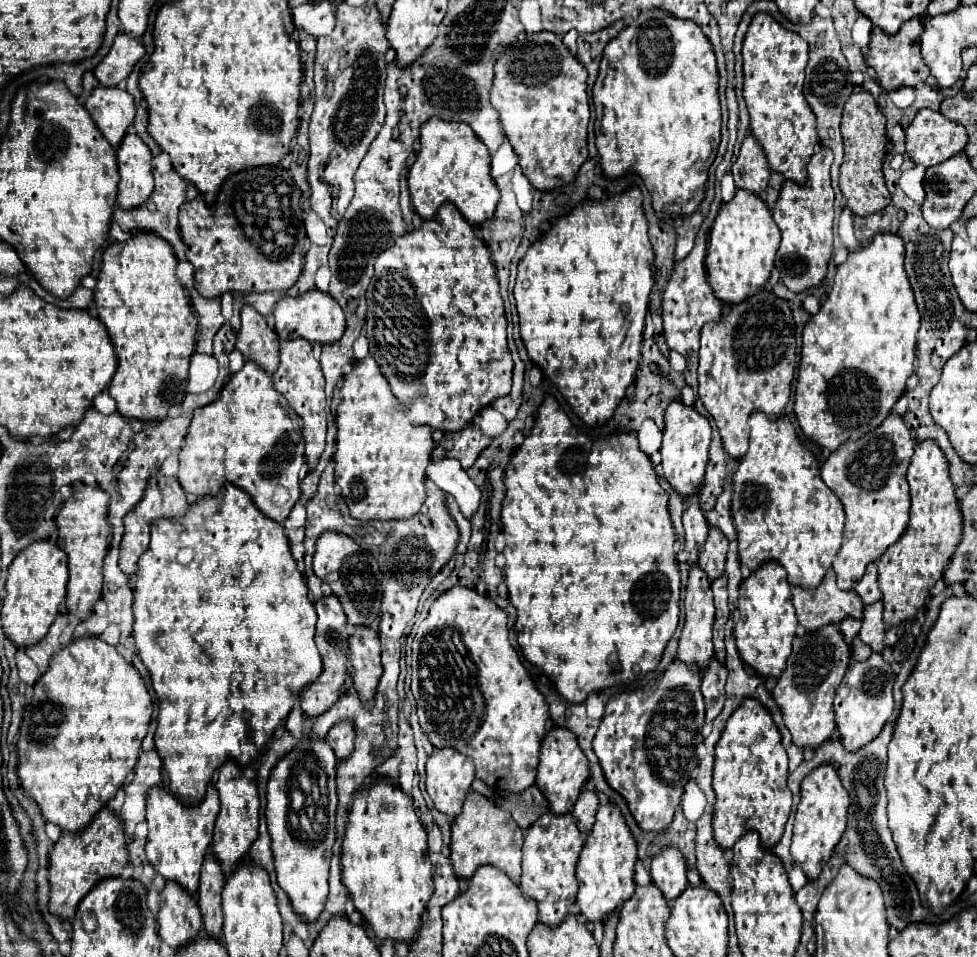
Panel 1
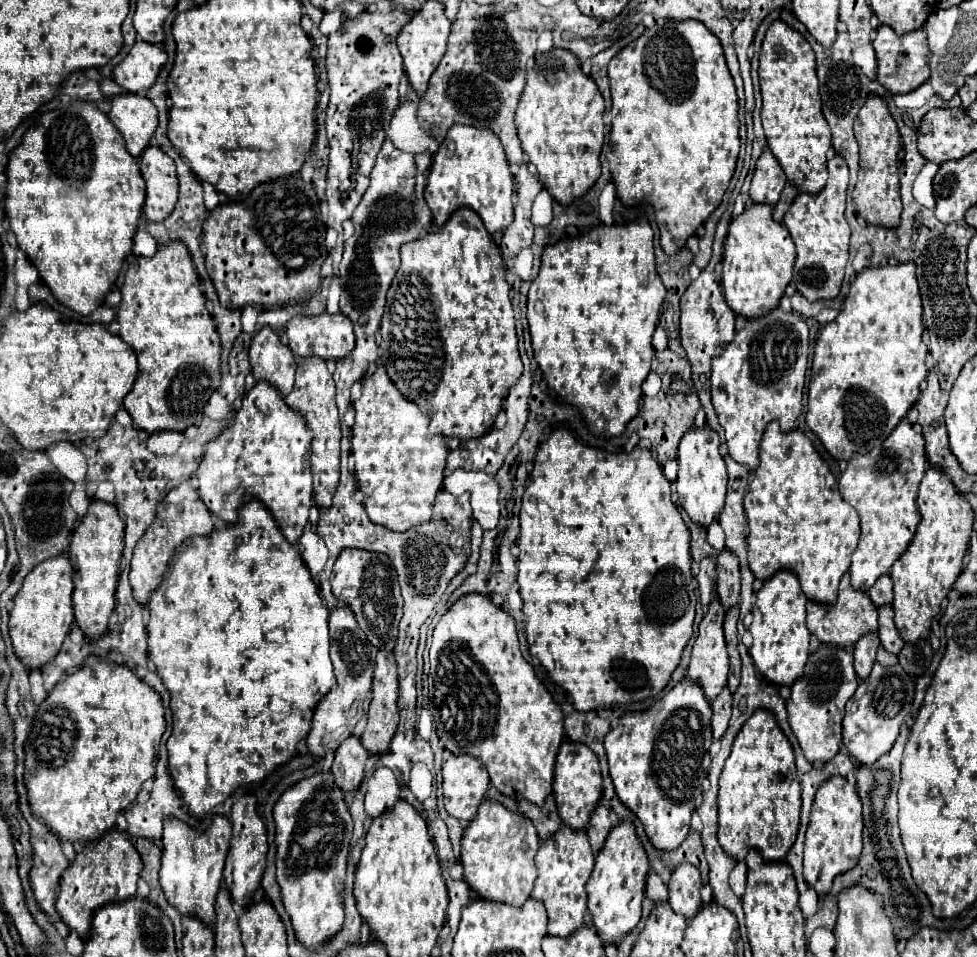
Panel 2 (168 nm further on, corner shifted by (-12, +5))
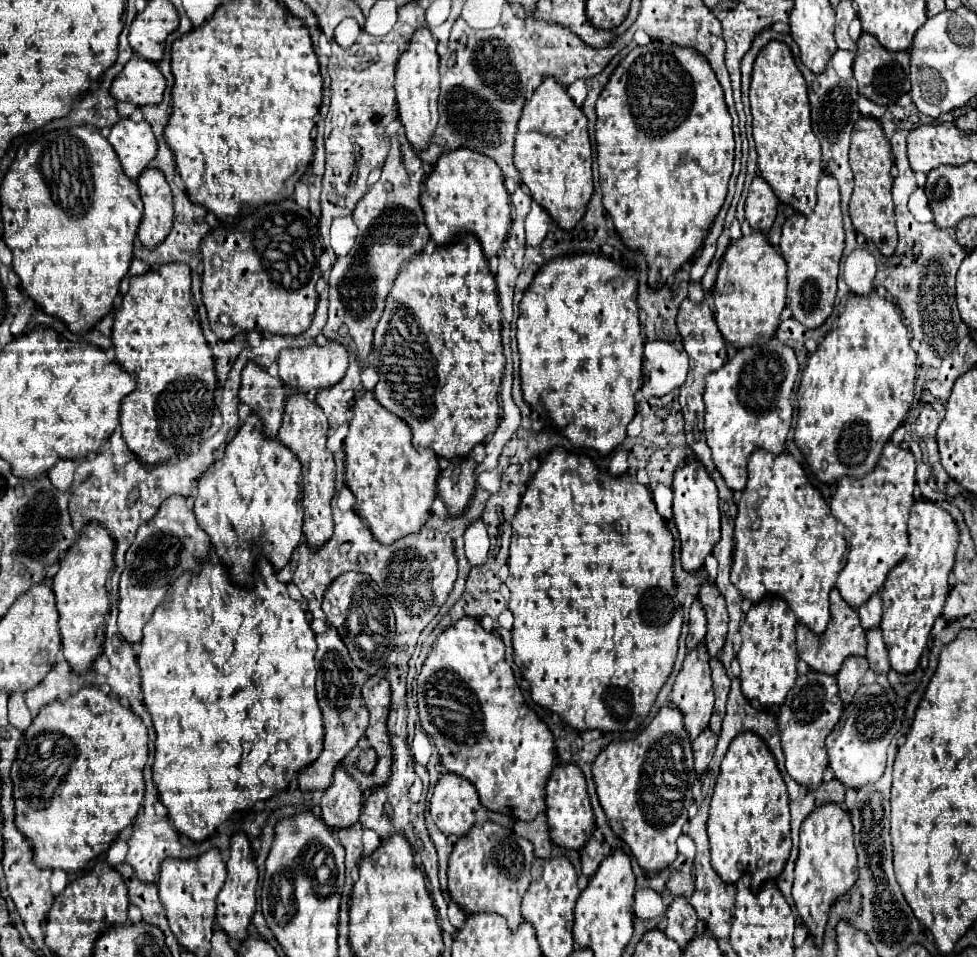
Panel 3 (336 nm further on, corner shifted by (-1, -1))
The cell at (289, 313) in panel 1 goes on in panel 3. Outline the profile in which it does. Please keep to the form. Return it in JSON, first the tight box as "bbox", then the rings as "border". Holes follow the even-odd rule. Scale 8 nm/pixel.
{"bbox":[279,342,347,392],"border":[[[327,342],[323,346],[311,344],[305,348],[283,348],[279,354],[279,378],[285,384],[291,384],[297,392],[311,392],[337,384],[343,378],[347,366],[347,350],[343,350],[343,346],[339,346],[337,342]]]}

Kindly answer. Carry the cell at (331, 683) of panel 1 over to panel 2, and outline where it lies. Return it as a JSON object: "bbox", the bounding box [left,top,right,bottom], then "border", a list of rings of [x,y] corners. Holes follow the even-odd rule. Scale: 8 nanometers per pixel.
{"bbox":[306,608,376,760],"border":[[[334,608],[330,612],[330,658],[334,664],[334,676],[338,686],[330,690],[318,704],[312,720],[312,730],[306,738],[306,746],[314,760],[326,756],[326,752],[336,752],[340,742],[352,736],[354,726],[364,716],[364,702],[372,688],[372,674],[376,664],[376,648],[366,640],[366,634],[360,630],[354,612],[350,608]]]}

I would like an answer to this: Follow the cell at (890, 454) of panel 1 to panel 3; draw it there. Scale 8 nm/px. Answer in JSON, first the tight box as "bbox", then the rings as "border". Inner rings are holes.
{"bbox":[831,440,915,608],"border":[[[891,440],[885,444],[877,466],[863,478],[843,476],[831,496],[831,514],[851,530],[851,544],[847,564],[837,578],[837,588],[851,608],[859,608],[873,592],[877,592],[887,572],[905,558],[907,542],[907,516],[913,504],[915,488],[915,458],[909,450],[895,446]]]}

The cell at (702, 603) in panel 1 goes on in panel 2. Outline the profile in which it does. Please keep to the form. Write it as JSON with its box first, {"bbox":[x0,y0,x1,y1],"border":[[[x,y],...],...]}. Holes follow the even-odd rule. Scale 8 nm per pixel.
{"bbox":[686,600,728,702],"border":[[[714,600],[698,626],[698,638],[692,646],[692,658],[686,674],[692,682],[696,682],[704,690],[704,696],[708,702],[712,702],[724,690],[726,678],[728,678],[728,652],[726,652],[722,622],[724,622],[724,608],[718,600]]]}

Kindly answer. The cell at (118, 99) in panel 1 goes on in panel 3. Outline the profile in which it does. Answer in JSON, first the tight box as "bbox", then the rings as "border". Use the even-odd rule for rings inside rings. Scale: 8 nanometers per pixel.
{"bbox":[107,118,157,180],"border":[[[121,118],[115,126],[111,126],[107,140],[115,148],[123,172],[131,180],[137,180],[157,154],[157,140],[145,120],[135,122],[131,118]]]}

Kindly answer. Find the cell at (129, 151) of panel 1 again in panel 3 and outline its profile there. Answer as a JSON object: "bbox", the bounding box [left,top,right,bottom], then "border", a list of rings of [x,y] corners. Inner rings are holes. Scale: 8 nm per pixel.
{"bbox":[137,168,173,248],"border":[[[147,168],[139,176],[137,186],[141,190],[141,198],[145,204],[137,236],[147,248],[155,248],[163,242],[163,238],[167,238],[173,224],[171,188],[165,180],[165,174],[157,168]]]}

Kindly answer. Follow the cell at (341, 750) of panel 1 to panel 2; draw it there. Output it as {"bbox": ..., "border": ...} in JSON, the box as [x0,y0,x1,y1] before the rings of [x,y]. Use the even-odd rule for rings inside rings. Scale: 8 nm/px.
{"bbox":[332,736,368,792],"border":[[[356,736],[346,738],[340,744],[332,764],[334,784],[338,784],[342,792],[356,792],[364,780],[366,760],[368,760],[368,752],[362,748],[360,738]]]}

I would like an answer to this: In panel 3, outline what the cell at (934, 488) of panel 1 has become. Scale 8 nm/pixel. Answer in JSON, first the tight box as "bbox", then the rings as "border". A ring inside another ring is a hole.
{"bbox":[879,498,959,674],"border":[[[927,498],[913,502],[909,514],[909,554],[887,574],[887,580],[879,592],[883,598],[883,640],[889,650],[891,668],[899,674],[915,670],[933,622],[943,610],[949,594],[949,572],[953,570],[957,542],[959,530],[947,510],[935,502],[927,502]]]}

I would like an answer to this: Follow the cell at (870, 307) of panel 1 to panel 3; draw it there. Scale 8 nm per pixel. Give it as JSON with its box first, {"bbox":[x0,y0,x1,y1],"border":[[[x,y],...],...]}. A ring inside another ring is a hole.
{"bbox":[795,290,917,482],"border":[[[873,290],[867,296],[851,294],[837,318],[837,328],[827,332],[817,350],[807,358],[797,390],[797,428],[795,444],[805,454],[807,464],[821,482],[833,482],[841,476],[861,478],[877,464],[883,444],[897,426],[903,424],[915,390],[917,354],[909,346],[909,332],[899,308]]]}

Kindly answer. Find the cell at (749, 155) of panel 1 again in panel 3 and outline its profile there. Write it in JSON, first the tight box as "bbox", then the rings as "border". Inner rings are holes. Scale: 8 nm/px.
{"bbox":[745,176,779,232],"border":[[[755,176],[745,200],[745,218],[751,224],[751,228],[767,232],[775,220],[777,204],[779,198],[775,198],[771,186],[761,176]]]}

